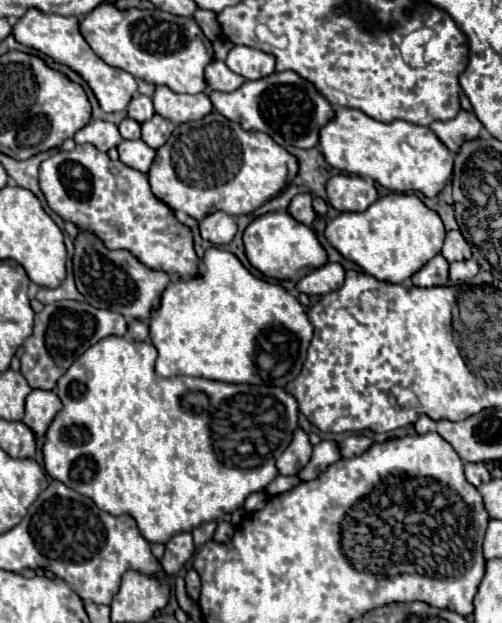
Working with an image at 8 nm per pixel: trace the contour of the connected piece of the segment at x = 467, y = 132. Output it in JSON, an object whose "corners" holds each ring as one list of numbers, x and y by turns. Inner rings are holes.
{"corners":[[460,111,456,119,450,119,446,123,434,121,430,125,430,129,448,147,448,151,458,153,458,147,462,147,462,143,466,143,466,139,478,139,480,137,484,125,478,121,478,117,474,113]]}

